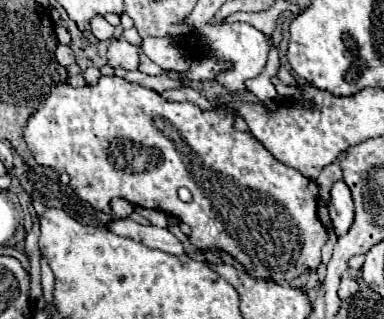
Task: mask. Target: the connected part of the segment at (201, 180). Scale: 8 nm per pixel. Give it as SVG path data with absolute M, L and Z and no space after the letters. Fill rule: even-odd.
M100 76L96 84L86 84L80 88L74 88L70 84L56 84L46 100L46 104L30 116L26 128L24 128L24 140L34 156L34 160L42 166L48 166L52 170L56 170L58 174L68 174L70 176L70 186L76 192L78 198L86 200L88 204L92 204L96 210L102 212L110 212L110 200L112 198L126 198L130 204L134 206L144 206L144 208L154 208L154 210L162 210L162 212L170 212L174 216L178 216L180 222L188 224L192 228L190 234L190 242L196 248L216 248L216 250L224 250L228 254L232 254L238 262L242 262L248 268L248 274L254 278L262 278L262 280L274 280L278 284L290 284L294 278L298 278L302 272L314 270L320 264L320 250L328 240L326 228L322 226L322 222L318 220L316 214L316 206L318 206L318 186L316 182L308 180L306 176L302 176L298 170L288 168L284 164L280 164L252 134L246 132L238 132L234 130L234 120L230 112L204 112L198 106L190 104L190 102L168 102L164 100L158 92L148 90L140 84L132 84L124 78L118 76ZM118 142L130 142L130 144L140 144L140 148L118 148ZM186 186L192 192L192 202L182 202L178 198L178 188Z

